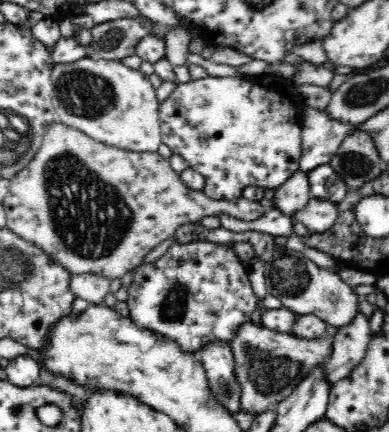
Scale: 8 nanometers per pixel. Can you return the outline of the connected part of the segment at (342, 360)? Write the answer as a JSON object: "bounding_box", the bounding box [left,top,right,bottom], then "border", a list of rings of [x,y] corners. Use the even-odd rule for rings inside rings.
{"bounding_box":[325,310,372,385],"border":[[[360,310],[351,323],[336,327],[330,356],[325,362],[325,375],[330,385],[347,376],[359,364],[372,334],[368,317]]]}

